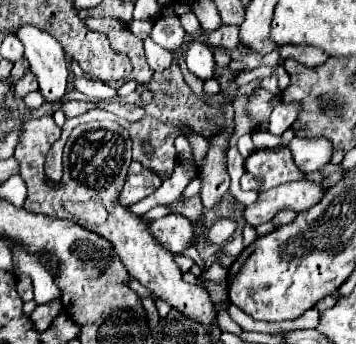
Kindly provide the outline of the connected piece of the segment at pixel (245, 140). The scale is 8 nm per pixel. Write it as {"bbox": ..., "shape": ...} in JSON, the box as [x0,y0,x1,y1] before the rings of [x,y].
{"bbox":[237,133,255,158],"shape":[[[251,133],[244,134],[239,137],[237,148],[244,158],[247,158],[255,151],[255,146],[252,141]]]}

